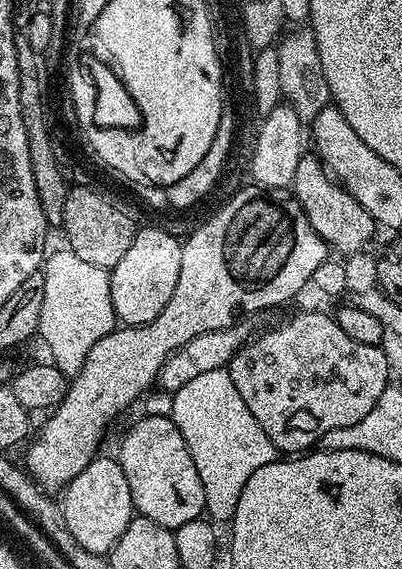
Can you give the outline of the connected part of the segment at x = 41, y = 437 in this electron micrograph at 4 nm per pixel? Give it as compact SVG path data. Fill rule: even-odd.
M253 183L247 184L247 189L242 189L227 205L215 208L211 213L211 217L191 235L182 241L182 254L180 255L180 279L176 279L176 291L172 291L172 299L168 299L168 303L164 307L164 311L160 311L160 315L156 315L156 319L152 319L146 325L127 325L125 327L116 327L108 335L104 335L104 339L100 339L100 343L96 343L96 347L92 347L92 351L88 351L88 355L84 359L84 367L80 367L80 371L67 384L64 399L52 410L50 417L42 426L37 426L36 432L33 434L32 440L25 446L26 461L24 460L24 468L39 488L45 491L65 490L72 479L76 479L76 475L80 475L80 471L84 471L84 467L88 467L88 463L92 463L95 457L99 456L100 449L98 444L106 437L106 428L117 419L118 413L122 413L146 388L152 386L158 380L158 373L164 367L164 363L174 354L180 347L184 347L184 343L188 343L188 339L196 339L196 335L204 335L204 331L216 331L223 329L229 325L233 325L236 315L254 315L250 313L258 313L261 309L270 309L273 305L282 305L285 301L290 301L305 285L311 284L316 267L320 267L320 263L324 263L328 259L328 246L316 235L314 230L306 229L308 224L308 215L304 215L304 211L298 213L300 203L294 198L293 192L286 189L263 189L262 186ZM222 217L234 217L234 245L230 245L230 269L226 269L226 253L222 253L222 249L226 249L226 245L222 245L222 225L226 225L226 221L222 221ZM294 249L302 249L302 253L298 253L298 257L294 257Z

